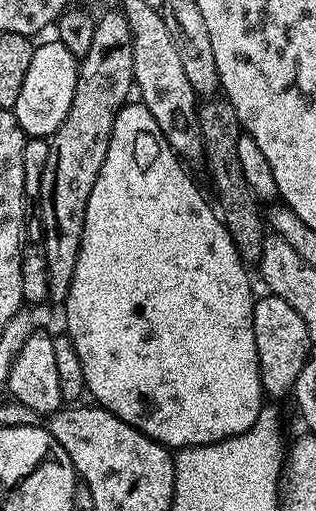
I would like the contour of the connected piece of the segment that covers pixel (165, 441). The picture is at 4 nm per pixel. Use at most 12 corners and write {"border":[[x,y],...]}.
{"border":[[140,100],[62,305],[89,395],[163,446],[266,405],[254,293]]}

